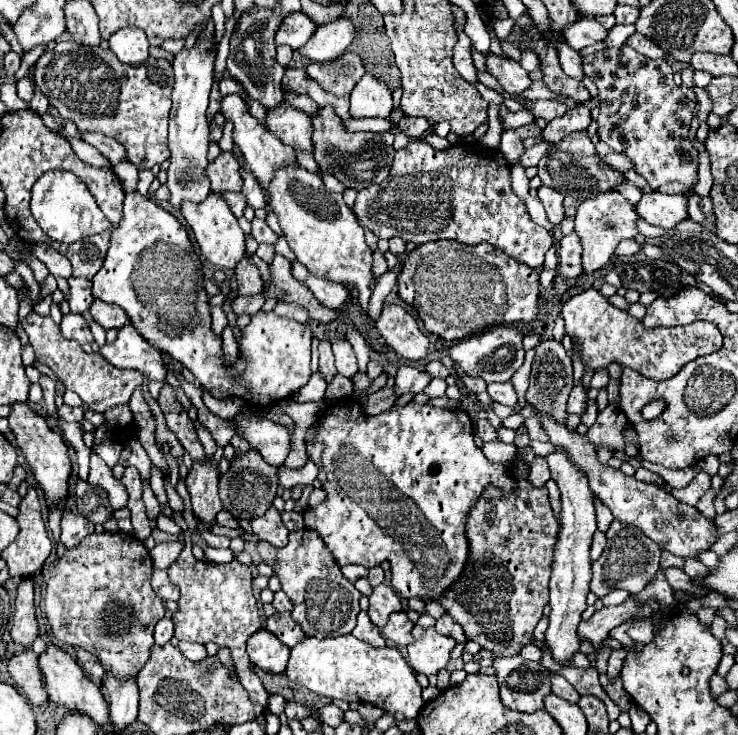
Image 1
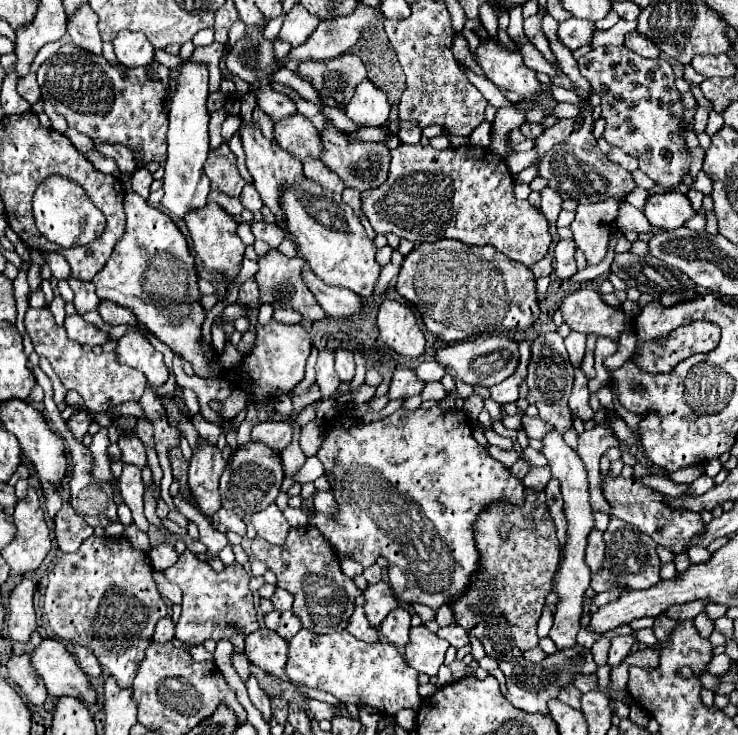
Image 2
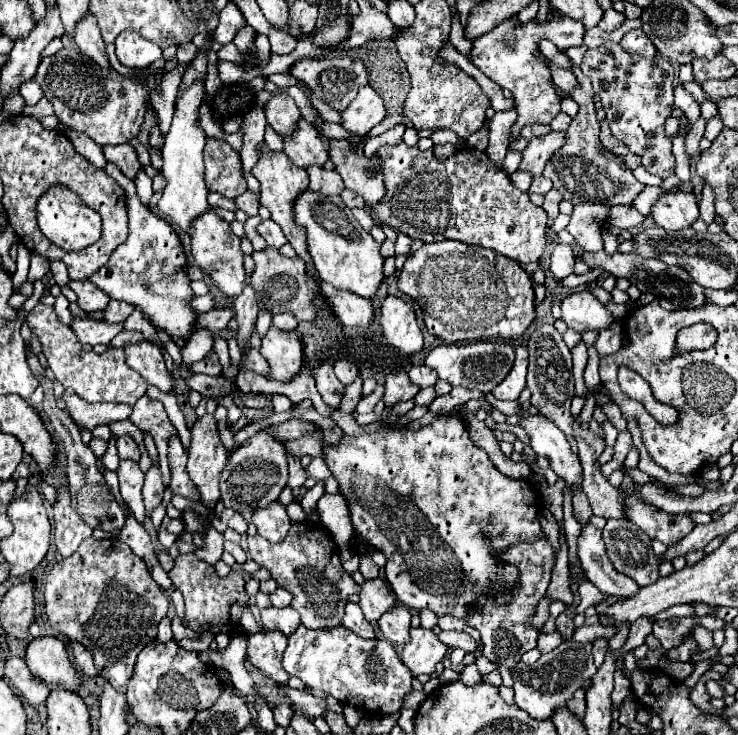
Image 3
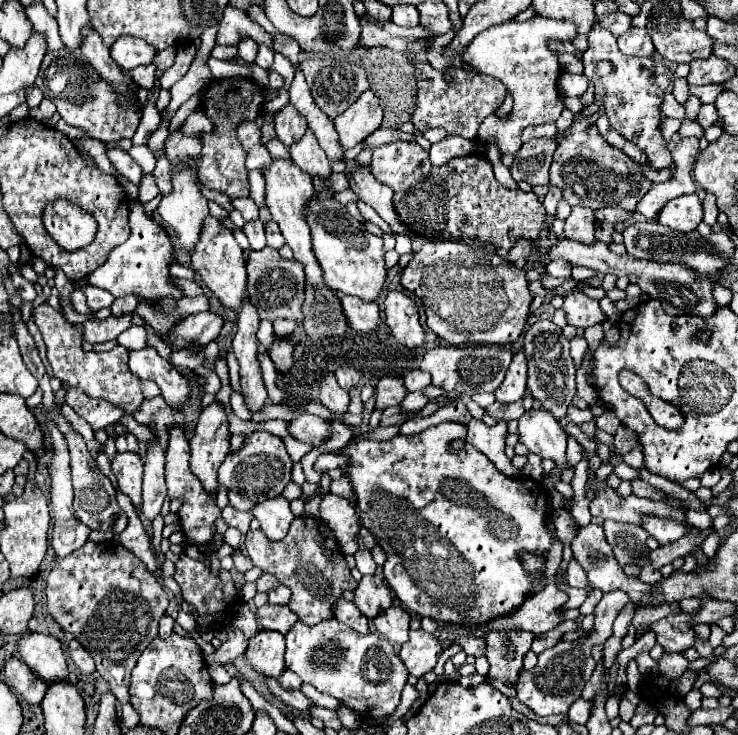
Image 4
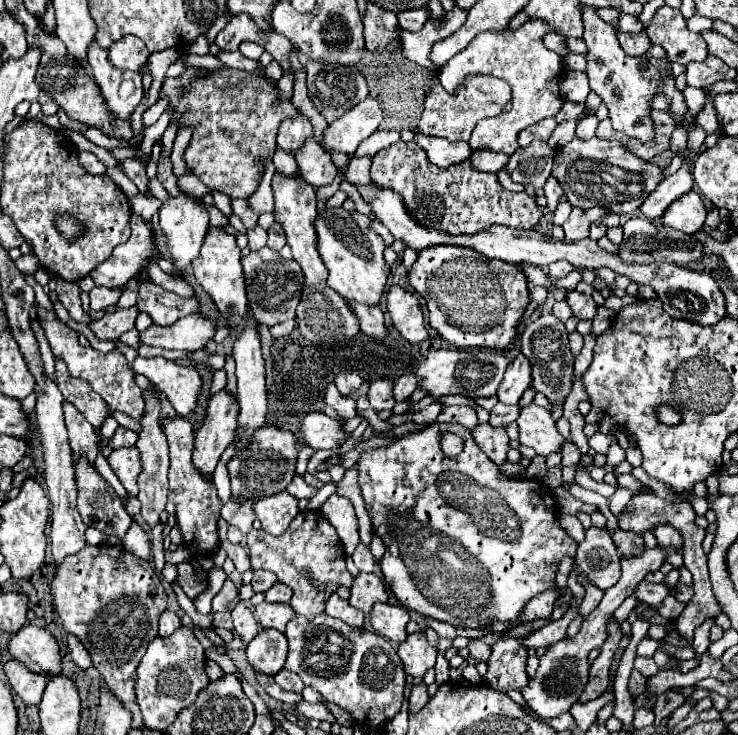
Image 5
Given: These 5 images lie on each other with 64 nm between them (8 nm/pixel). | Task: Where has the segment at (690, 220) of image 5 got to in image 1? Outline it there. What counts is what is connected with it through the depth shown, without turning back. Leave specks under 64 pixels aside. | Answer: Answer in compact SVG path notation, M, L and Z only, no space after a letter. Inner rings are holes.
M648 192L636 204L636 212L648 224L662 226L662 228L670 230L678 222L688 218L688 204L686 204L684 196Z

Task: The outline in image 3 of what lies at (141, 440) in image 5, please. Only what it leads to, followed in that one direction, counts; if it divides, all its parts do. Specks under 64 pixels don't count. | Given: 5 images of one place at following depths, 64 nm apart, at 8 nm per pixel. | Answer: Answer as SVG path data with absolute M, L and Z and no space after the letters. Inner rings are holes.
M152 464L152 468L146 474L144 480L144 506L146 506L146 514L150 514L156 506L162 504L162 496L164 496L164 486L162 486L162 474L160 468L156 464Z

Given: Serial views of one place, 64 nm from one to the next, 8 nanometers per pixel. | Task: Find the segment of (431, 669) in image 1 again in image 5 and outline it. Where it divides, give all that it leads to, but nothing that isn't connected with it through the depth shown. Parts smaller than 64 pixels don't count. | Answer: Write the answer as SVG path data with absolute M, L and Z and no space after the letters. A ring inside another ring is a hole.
M424 632L410 634L406 638L406 642L402 642L398 648L398 656L404 662L406 674L410 674L414 678L424 676L424 672L436 664L436 654L438 654L436 648L428 644Z

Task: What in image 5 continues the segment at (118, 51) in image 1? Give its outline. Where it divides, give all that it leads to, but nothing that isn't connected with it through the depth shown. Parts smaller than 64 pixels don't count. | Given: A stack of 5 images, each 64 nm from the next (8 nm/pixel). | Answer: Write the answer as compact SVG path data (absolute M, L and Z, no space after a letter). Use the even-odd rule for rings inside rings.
M124 36L110 46L110 60L120 70L138 72L148 62L150 50L146 44L136 36Z

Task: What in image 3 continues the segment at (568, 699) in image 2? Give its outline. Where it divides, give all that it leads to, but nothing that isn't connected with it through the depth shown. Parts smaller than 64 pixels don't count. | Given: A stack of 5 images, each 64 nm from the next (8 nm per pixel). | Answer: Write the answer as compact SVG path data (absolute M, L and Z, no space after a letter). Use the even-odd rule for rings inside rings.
M582 690L574 692L574 696L568 700L568 708L570 708L576 716L584 718L584 692L582 692Z

